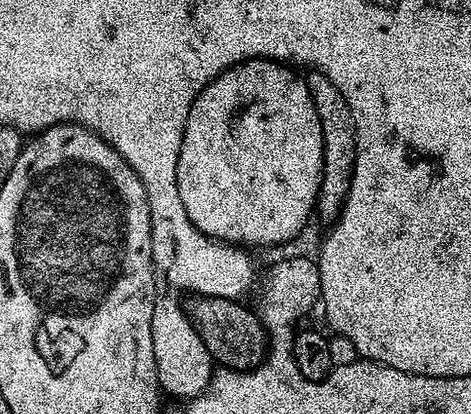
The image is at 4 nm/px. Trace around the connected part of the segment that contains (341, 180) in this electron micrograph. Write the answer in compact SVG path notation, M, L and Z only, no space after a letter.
M312 70L307 73L306 79L310 98L314 98L318 122L322 122L322 182L314 212L317 217L332 222L337 219L352 181L356 157L356 123L354 114L350 114L350 106L346 106L346 98L342 98L342 90L338 90L338 86L334 86L326 74Z

